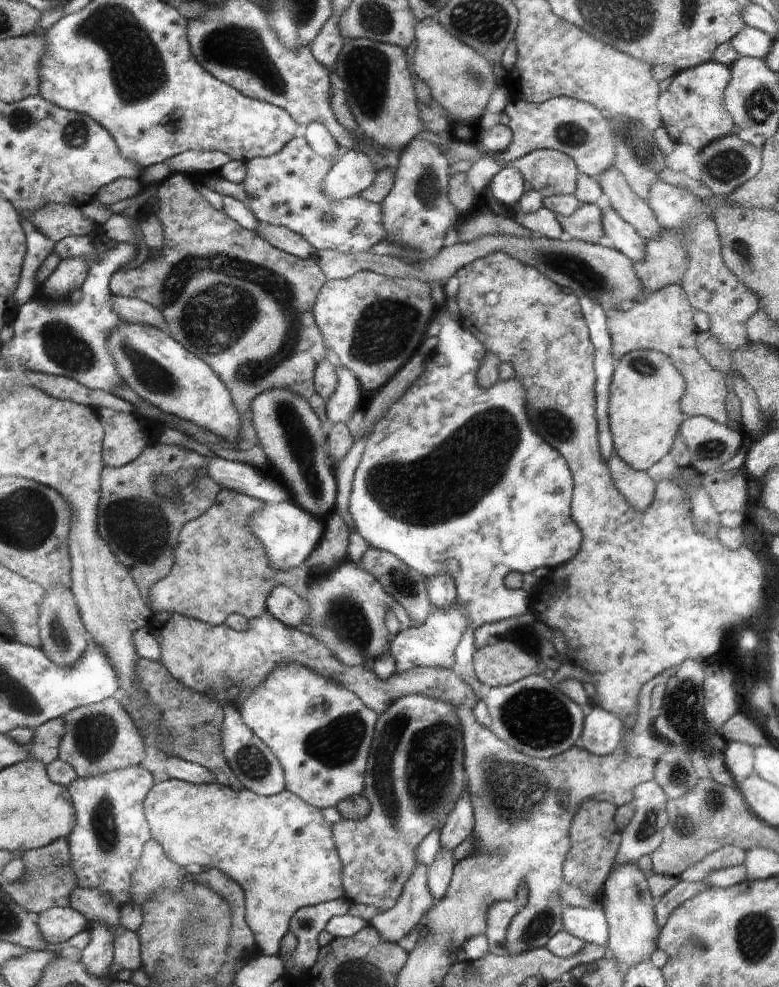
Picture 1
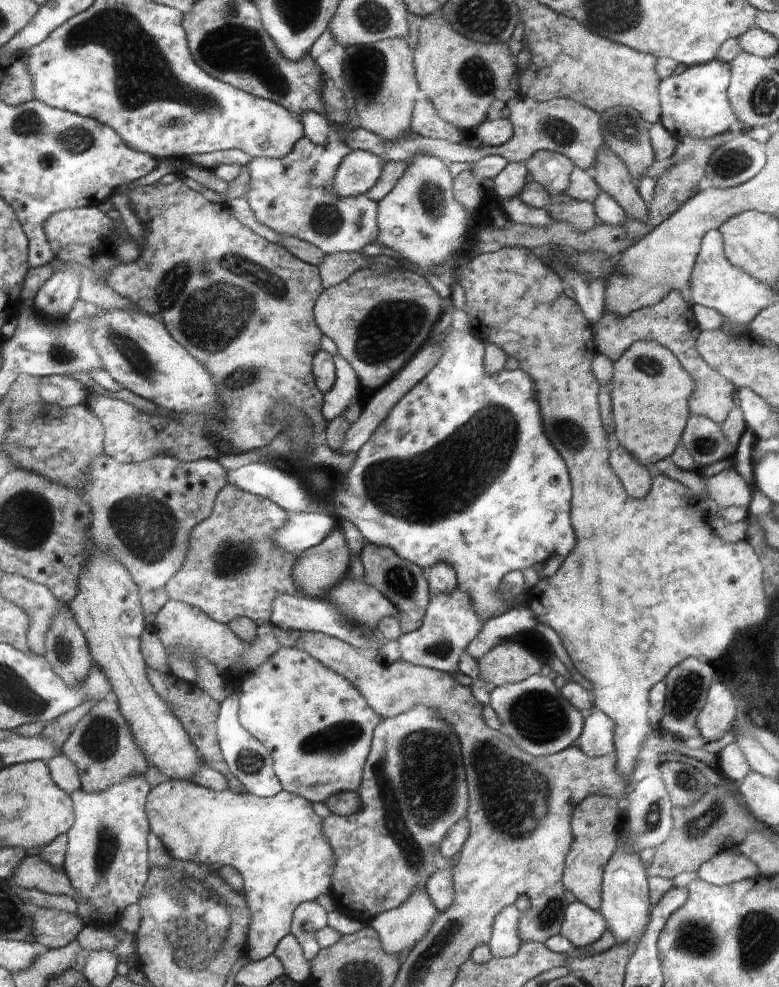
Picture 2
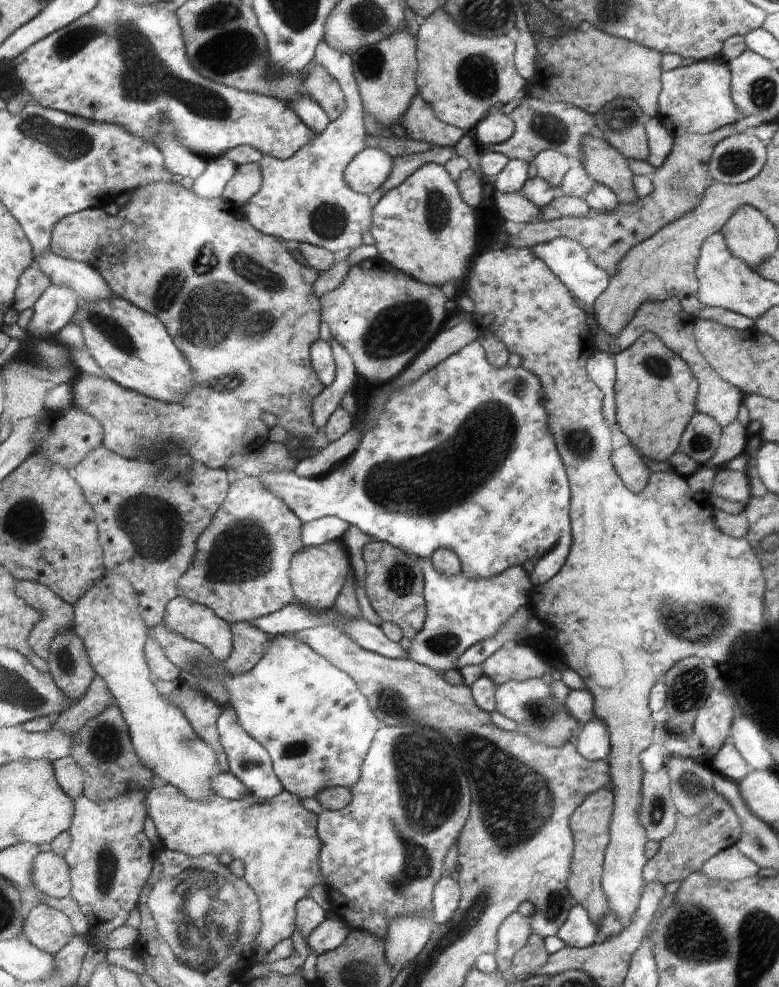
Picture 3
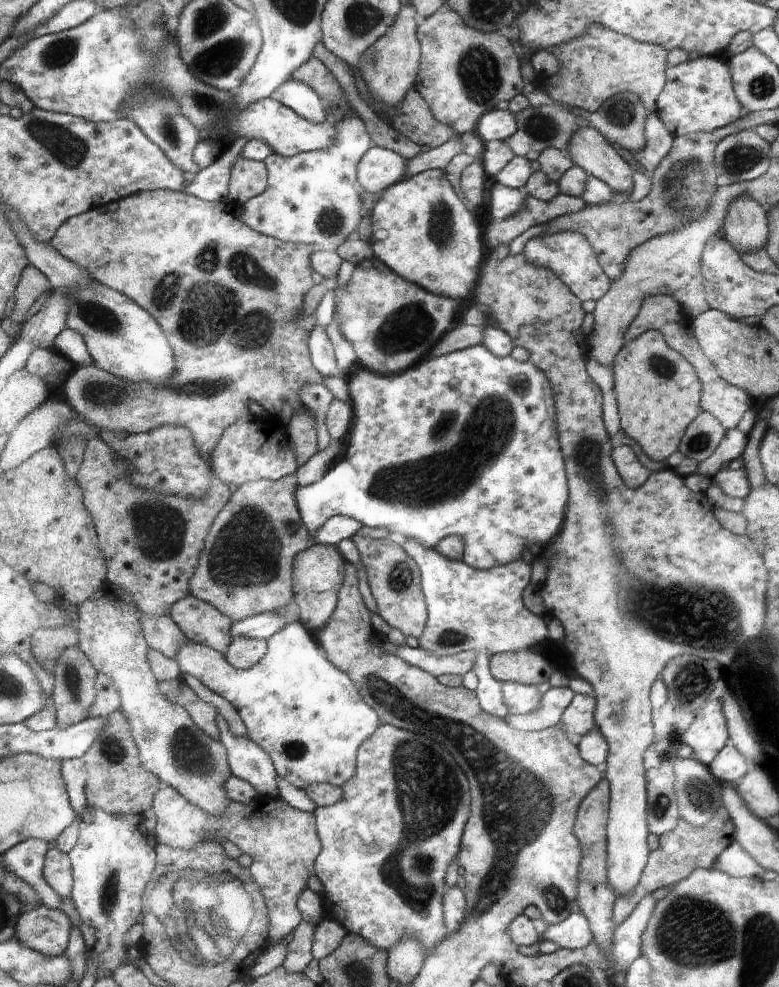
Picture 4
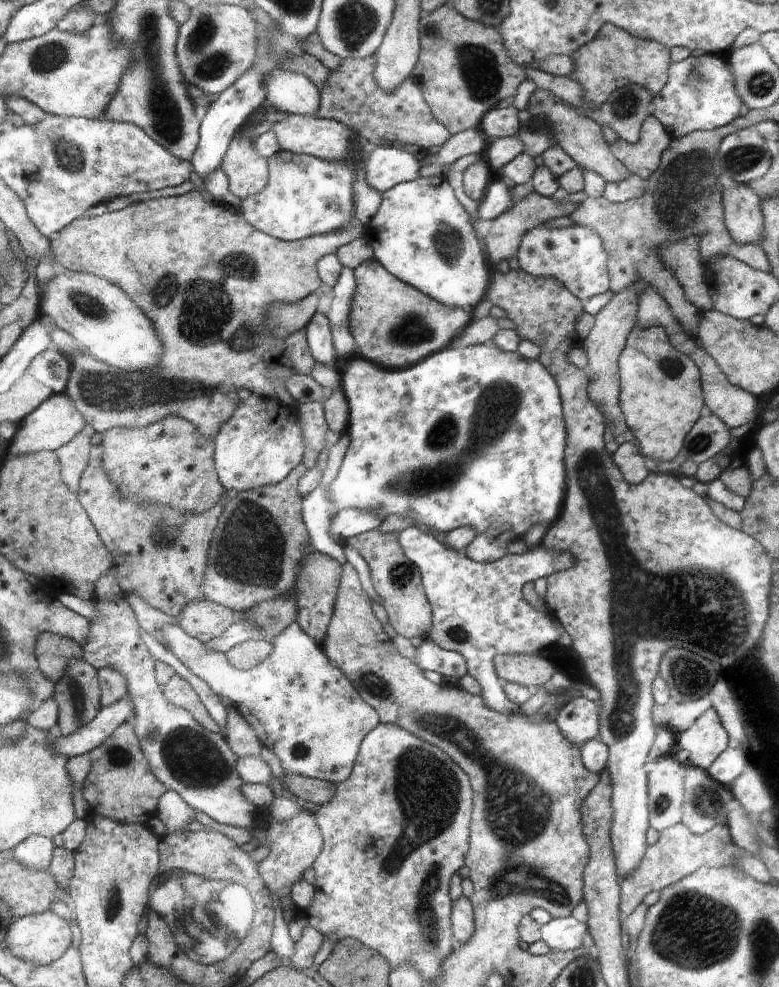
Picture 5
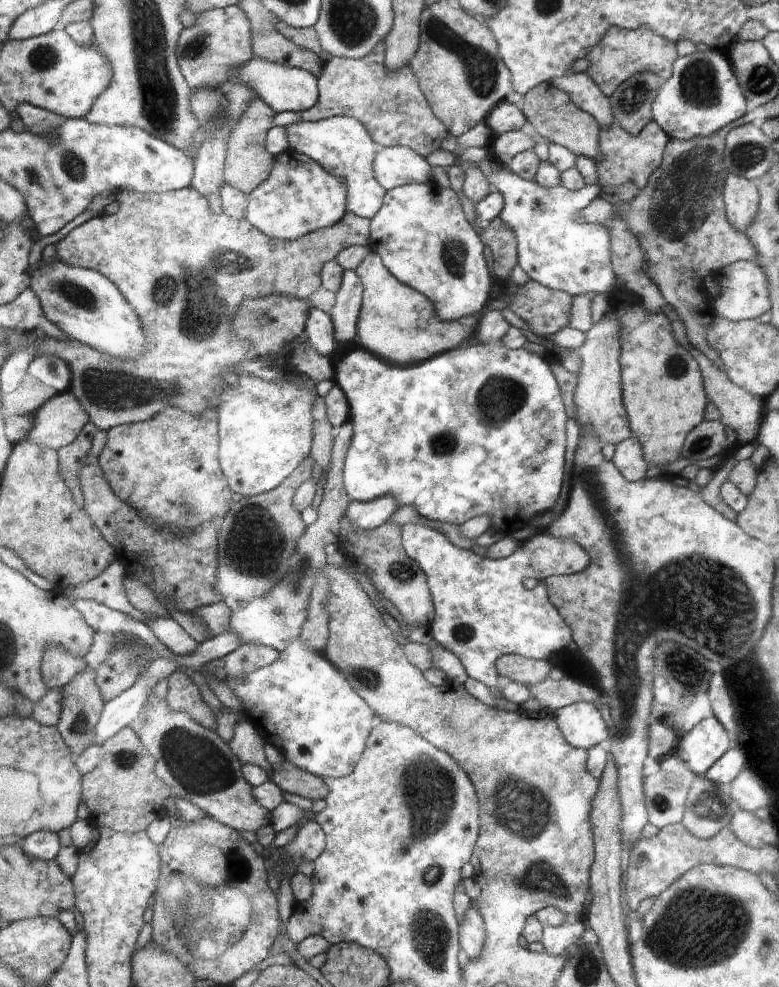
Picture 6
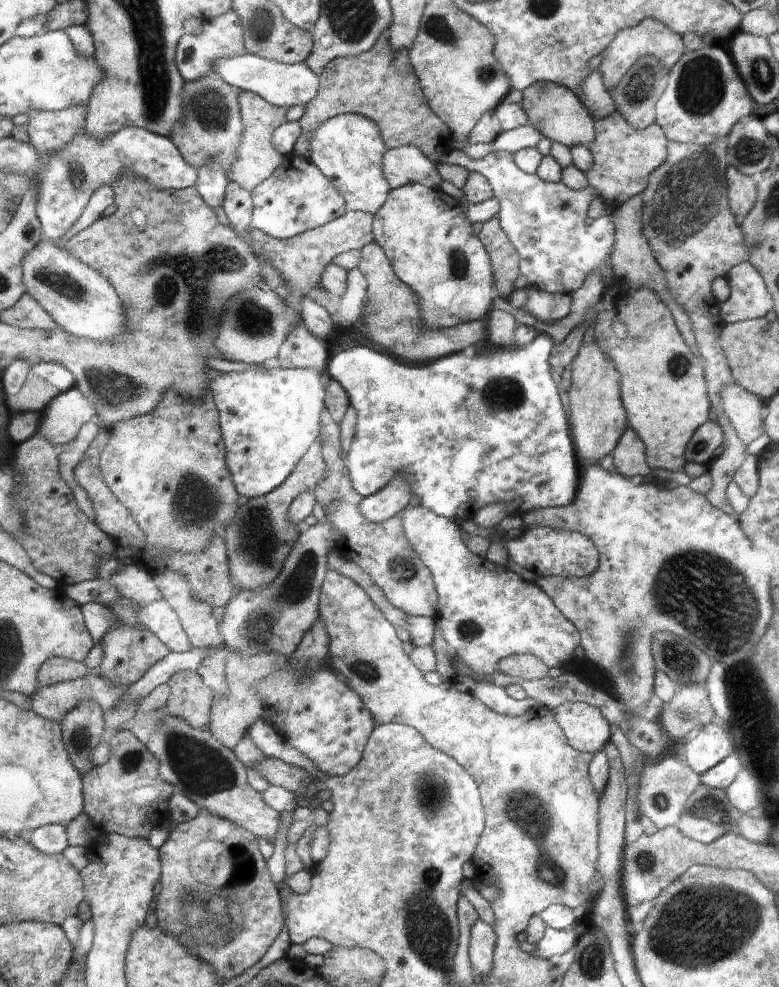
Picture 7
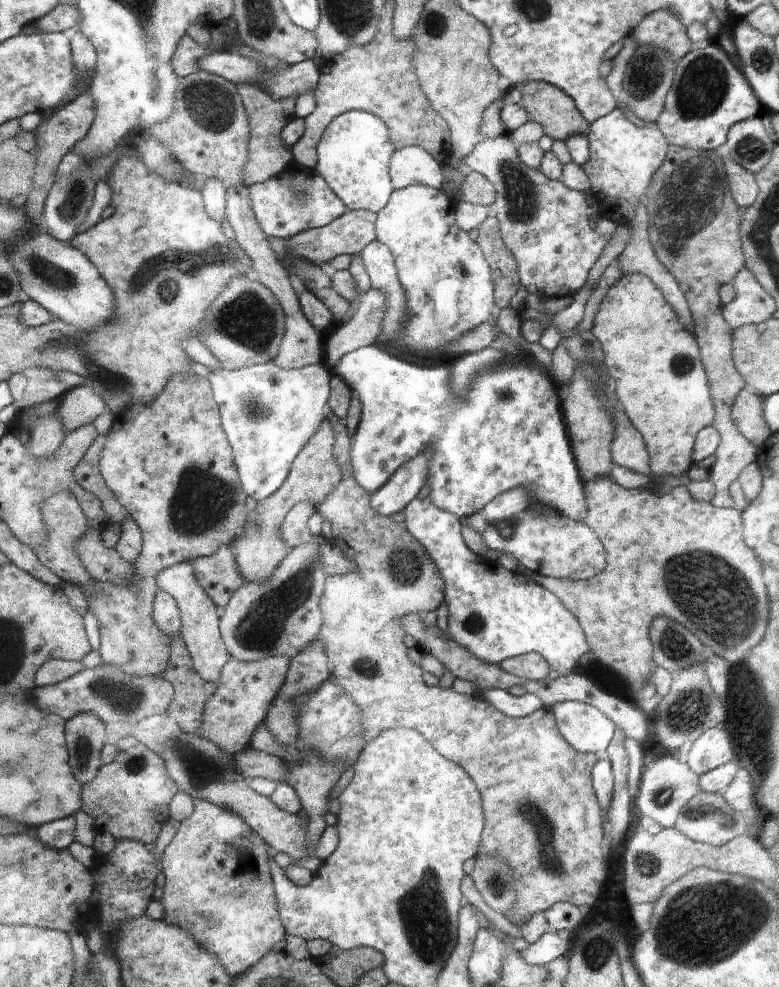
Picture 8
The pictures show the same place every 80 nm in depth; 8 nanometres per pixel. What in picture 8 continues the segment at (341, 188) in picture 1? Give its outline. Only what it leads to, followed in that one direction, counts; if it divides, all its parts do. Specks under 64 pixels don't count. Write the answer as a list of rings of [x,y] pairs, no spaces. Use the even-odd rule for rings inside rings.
[[[414,145],[395,150],[390,160],[389,172],[395,189],[403,189],[410,185],[426,185],[440,190],[445,182],[441,162],[425,148]]]

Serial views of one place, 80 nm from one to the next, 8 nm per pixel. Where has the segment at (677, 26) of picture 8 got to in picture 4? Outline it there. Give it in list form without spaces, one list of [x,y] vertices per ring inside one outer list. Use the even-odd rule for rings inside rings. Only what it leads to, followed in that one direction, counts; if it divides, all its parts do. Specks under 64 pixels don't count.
[[[591,24],[587,27],[586,34],[578,38],[574,37],[567,43],[562,43],[558,47],[553,47],[548,51],[553,52],[556,58],[562,60],[562,68],[558,72],[558,76],[554,78],[546,78],[546,82],[558,88],[564,88],[566,92],[552,92],[554,100],[560,102],[568,102],[569,105],[594,112],[604,106],[606,102],[618,93],[628,91],[636,93],[645,104],[650,113],[654,112],[657,106],[658,95],[665,88],[666,76],[665,71],[668,70],[668,52],[662,45],[652,43],[643,43],[635,41],[632,37],[614,32],[614,29],[602,27],[599,24]]]

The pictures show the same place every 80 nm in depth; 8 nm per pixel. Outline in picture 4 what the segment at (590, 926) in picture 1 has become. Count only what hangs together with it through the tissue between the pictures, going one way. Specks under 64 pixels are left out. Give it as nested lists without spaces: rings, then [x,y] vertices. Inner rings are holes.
[[[574,912],[567,916],[562,922],[541,926],[540,936],[544,941],[552,941],[560,949],[583,949],[593,940],[593,934],[586,917],[580,913]]]

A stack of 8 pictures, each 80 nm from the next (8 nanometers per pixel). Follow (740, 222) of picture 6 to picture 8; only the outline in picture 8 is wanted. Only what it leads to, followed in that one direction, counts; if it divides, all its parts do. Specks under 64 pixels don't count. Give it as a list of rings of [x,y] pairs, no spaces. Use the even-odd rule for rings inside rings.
[[[729,156],[723,157],[725,171],[728,173],[729,185],[732,189],[733,199],[742,211],[749,207],[760,192],[756,176]]]

